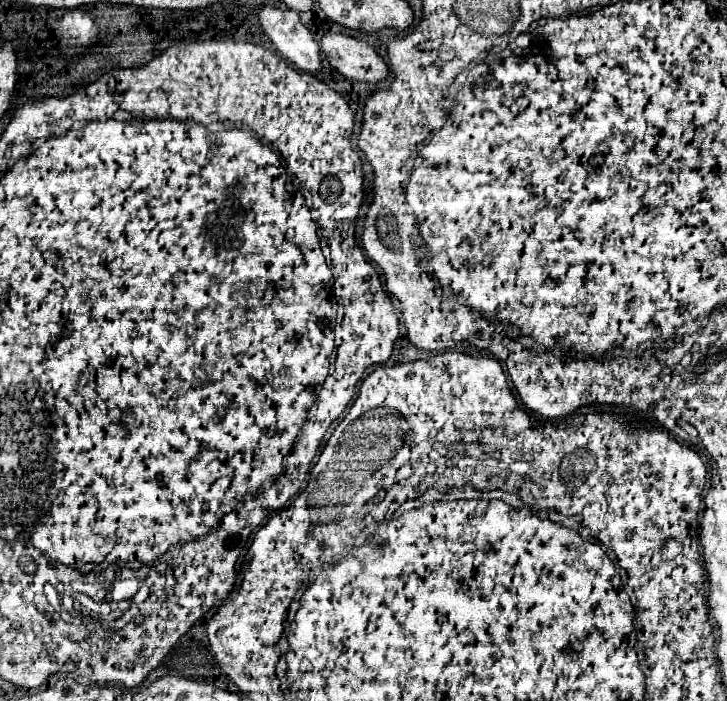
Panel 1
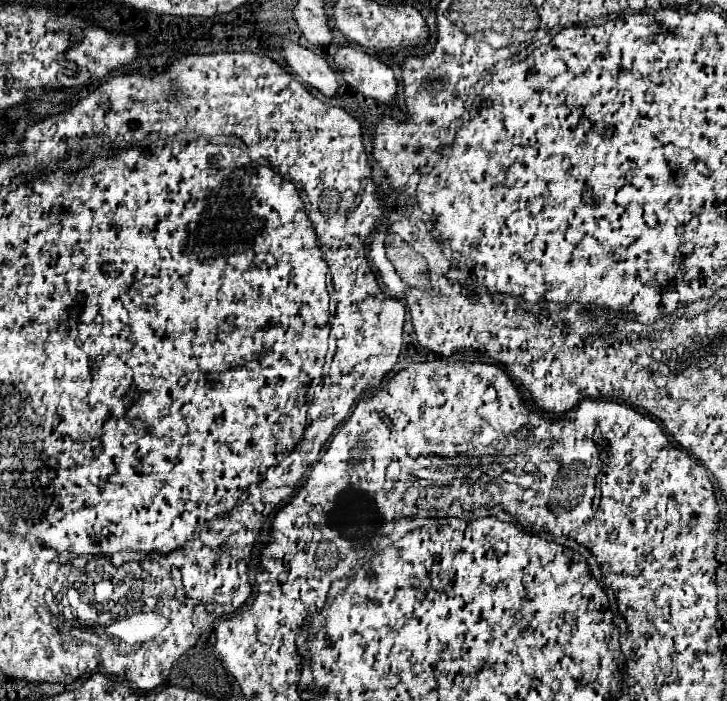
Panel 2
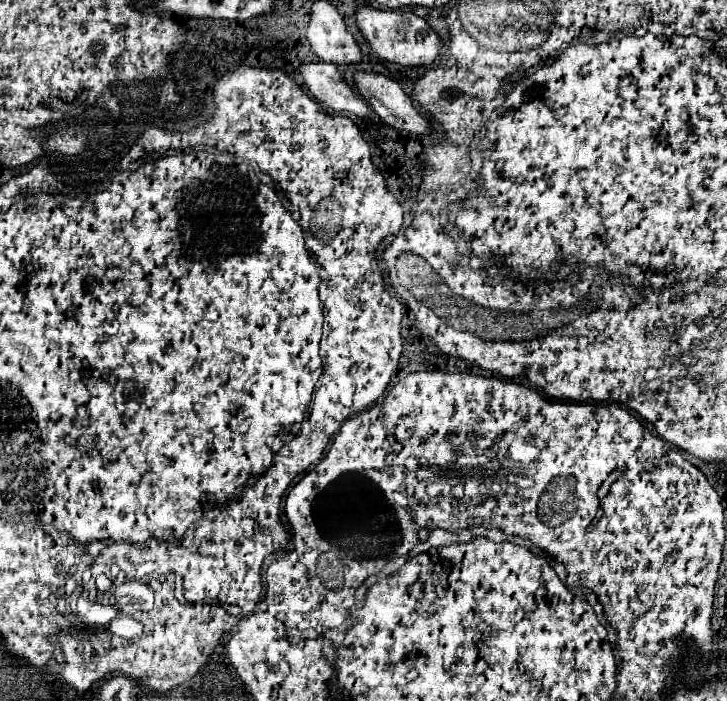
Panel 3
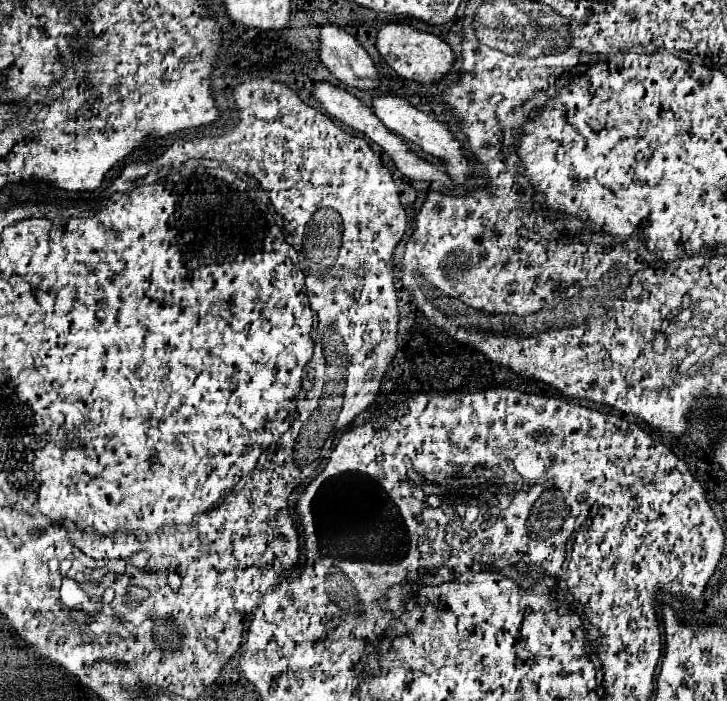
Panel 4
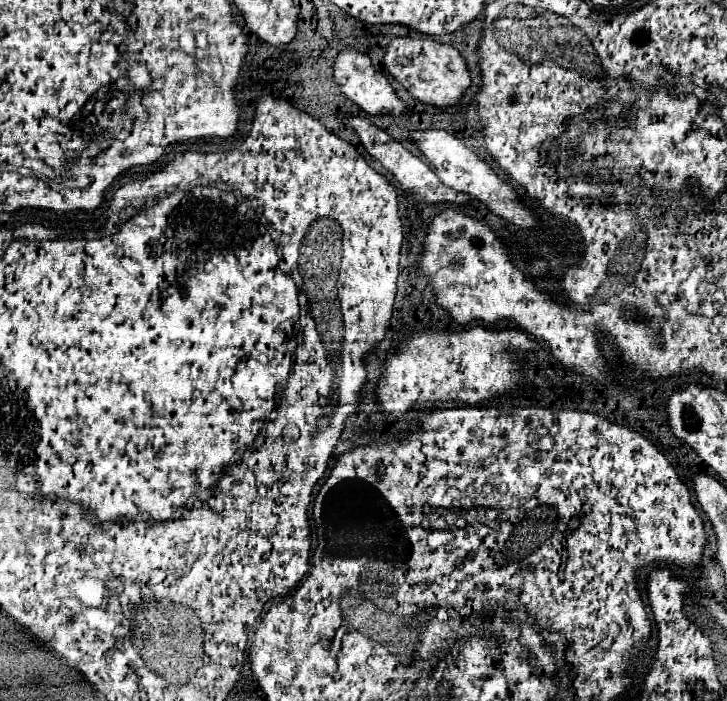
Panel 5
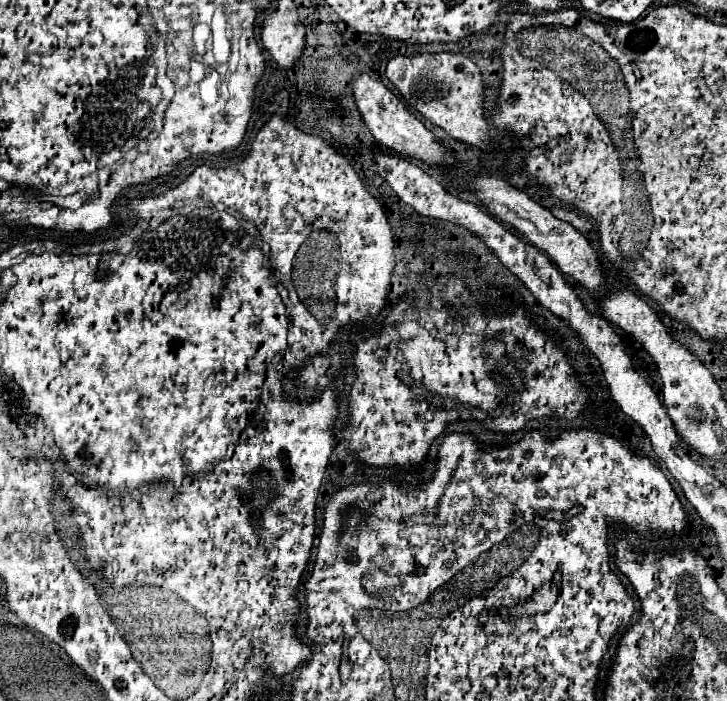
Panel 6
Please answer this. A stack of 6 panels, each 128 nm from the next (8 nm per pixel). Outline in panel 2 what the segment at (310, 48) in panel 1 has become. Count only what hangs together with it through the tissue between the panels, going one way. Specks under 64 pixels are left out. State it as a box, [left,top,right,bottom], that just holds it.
[284,40,338,98]

